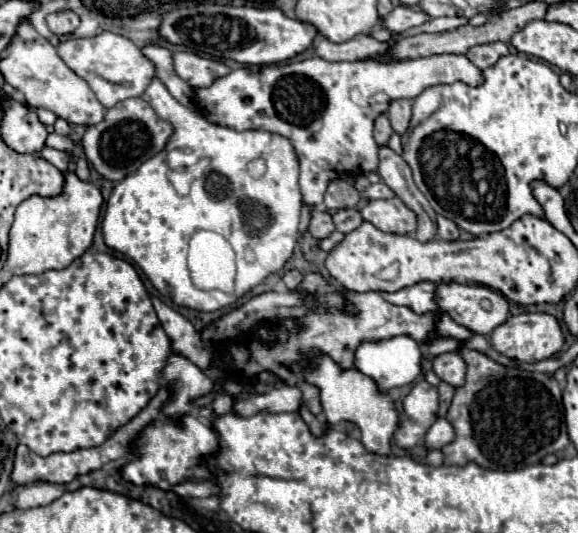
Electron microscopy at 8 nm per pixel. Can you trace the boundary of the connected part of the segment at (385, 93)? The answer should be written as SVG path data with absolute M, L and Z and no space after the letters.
M439 54L431 58L415 58L403 62L381 64L375 60L359 62L327 62L323 58L307 58L301 62L287 64L269 64L269 66L245 66L237 68L231 74L215 80L209 88L195 90L199 112L213 124L221 124L233 130L267 130L287 136L299 156L301 174L299 188L303 202L309 208L315 208L323 202L327 184L343 174L367 174L379 166L379 146L373 140L375 120L387 112L389 104L399 98L417 98L423 90L437 84L463 82L467 86L481 86L485 82L483 72L467 58L459 54Z

